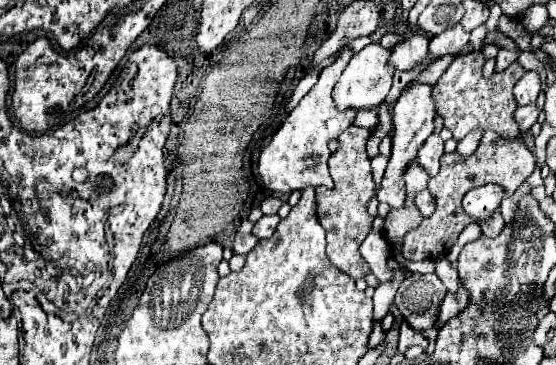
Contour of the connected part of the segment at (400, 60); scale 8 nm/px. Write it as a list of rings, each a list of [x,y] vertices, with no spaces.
[[[413,30],[407,38],[399,42],[391,54],[391,64],[397,70],[409,70],[427,56],[427,46],[429,46],[427,34],[423,34],[421,30]]]

